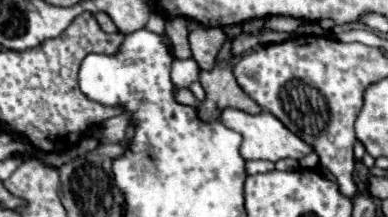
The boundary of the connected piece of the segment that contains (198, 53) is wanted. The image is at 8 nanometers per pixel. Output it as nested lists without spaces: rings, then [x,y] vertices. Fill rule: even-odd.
[[[200,25],[196,31],[190,33],[190,49],[192,57],[200,65],[200,69],[214,67],[216,53],[220,51],[226,35],[222,33],[220,27],[204,27]]]

